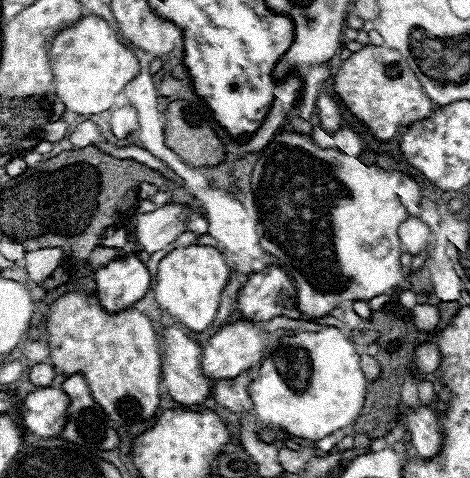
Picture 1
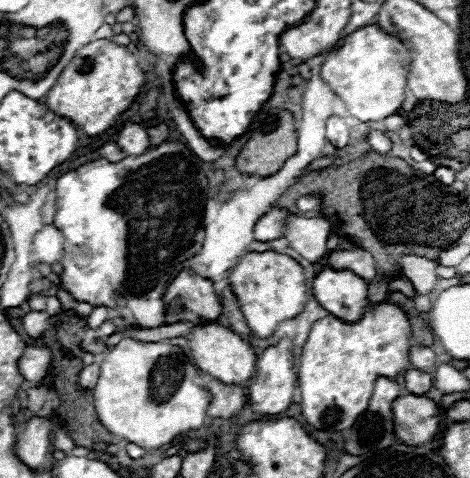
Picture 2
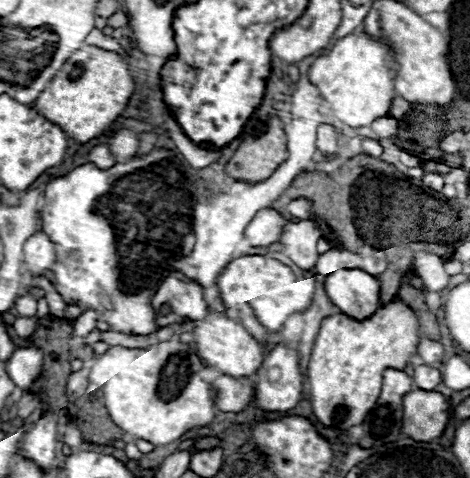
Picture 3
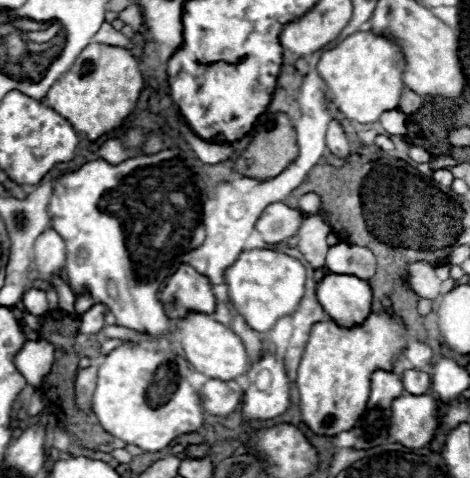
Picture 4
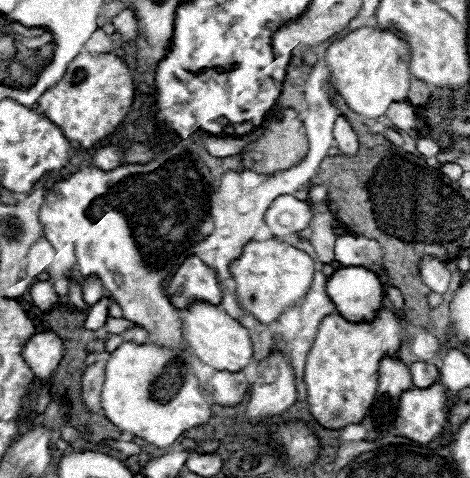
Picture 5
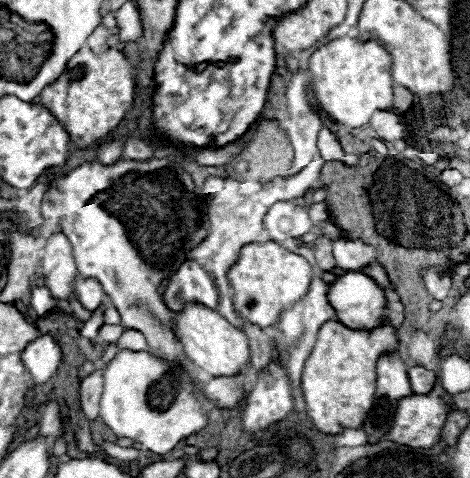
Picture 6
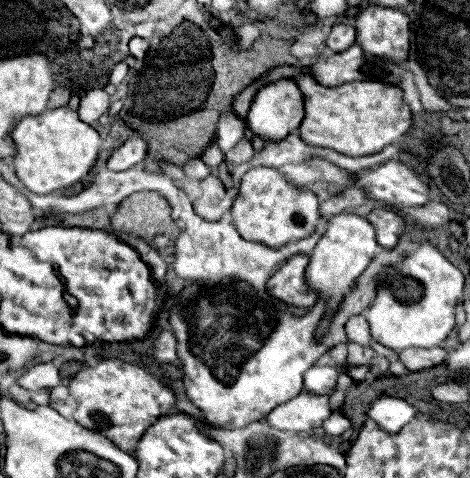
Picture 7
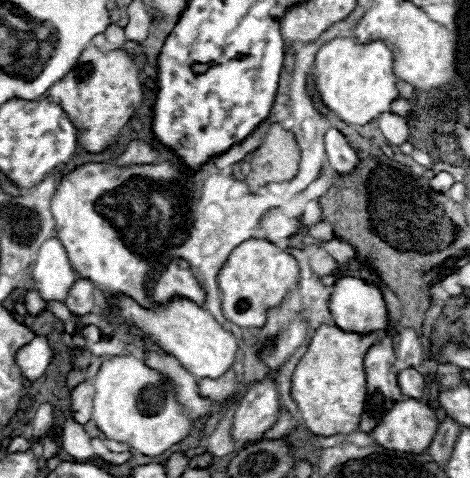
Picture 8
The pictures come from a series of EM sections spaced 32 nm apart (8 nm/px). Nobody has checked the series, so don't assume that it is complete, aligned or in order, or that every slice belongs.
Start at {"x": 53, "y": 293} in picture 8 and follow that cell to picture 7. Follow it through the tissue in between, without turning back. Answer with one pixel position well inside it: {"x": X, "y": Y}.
{"x": 305, "y": 412}

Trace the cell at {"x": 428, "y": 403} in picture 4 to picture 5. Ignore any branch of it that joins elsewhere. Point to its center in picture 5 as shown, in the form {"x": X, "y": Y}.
{"x": 421, "y": 416}

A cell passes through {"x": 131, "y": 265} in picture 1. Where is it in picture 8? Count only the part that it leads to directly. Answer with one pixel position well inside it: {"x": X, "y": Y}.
{"x": 359, "y": 307}

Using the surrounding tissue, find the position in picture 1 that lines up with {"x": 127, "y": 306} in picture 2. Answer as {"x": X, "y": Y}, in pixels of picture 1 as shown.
{"x": 334, "y": 299}

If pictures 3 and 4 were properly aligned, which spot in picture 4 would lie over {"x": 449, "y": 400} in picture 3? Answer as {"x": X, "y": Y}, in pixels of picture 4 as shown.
{"x": 439, "y": 405}

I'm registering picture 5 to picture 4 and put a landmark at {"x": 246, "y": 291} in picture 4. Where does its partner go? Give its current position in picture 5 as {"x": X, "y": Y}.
{"x": 254, "y": 284}

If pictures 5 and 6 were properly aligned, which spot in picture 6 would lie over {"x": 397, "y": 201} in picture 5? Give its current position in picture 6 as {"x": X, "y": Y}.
{"x": 396, "y": 206}

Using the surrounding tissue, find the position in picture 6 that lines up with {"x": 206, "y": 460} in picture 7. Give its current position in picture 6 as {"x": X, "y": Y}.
{"x": 17, "y": 170}

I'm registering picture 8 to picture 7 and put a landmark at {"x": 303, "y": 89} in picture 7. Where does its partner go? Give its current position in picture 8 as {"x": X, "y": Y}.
{"x": 369, "y": 334}

